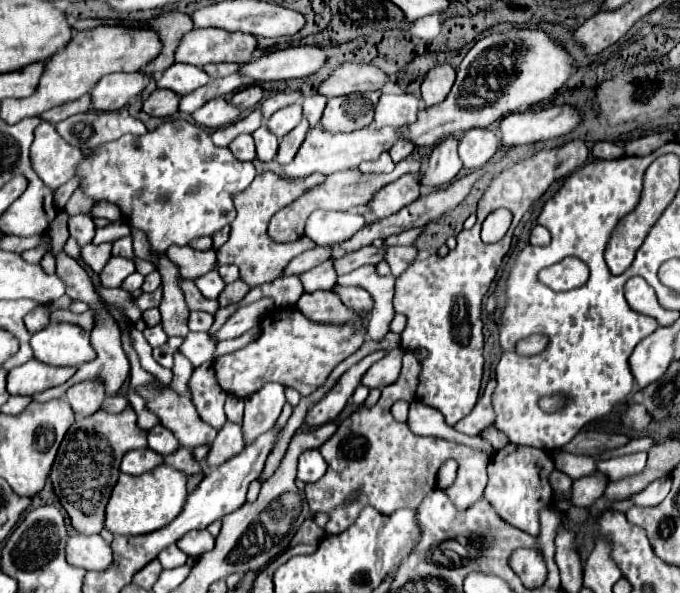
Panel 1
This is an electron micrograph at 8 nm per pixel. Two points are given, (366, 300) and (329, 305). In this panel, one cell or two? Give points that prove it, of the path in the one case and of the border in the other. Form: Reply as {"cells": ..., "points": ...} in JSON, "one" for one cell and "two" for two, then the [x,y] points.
{"cells":"two","points":[[331,290],[331,292],[339,296],[341,304],[344,304],[347,308],[368,314]]}

